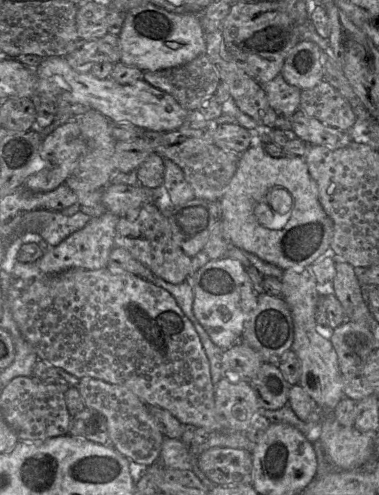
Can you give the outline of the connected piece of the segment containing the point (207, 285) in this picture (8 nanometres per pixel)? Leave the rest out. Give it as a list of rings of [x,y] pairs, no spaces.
[[[234,258],[210,260],[191,277],[191,284],[194,292],[194,315],[211,341],[223,350],[242,341],[245,323],[257,306],[258,296],[253,290],[246,267]]]

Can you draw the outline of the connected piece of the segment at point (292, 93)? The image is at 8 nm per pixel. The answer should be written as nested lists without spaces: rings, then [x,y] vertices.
[[[280,74],[261,86],[269,107],[280,117],[290,118],[298,110],[301,90],[289,85]]]

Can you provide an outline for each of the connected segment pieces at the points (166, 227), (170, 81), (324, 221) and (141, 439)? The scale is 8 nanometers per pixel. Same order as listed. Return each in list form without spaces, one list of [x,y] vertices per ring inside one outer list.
[[[155,203],[141,207],[136,219],[119,217],[114,235],[114,245],[126,249],[160,279],[171,284],[180,284],[188,279],[192,258],[176,244],[168,218],[162,214]]]
[[[201,54],[195,59],[179,66],[154,72],[145,71],[142,80],[173,96],[188,111],[196,111],[205,100],[213,96],[220,82],[215,67],[205,54]]]
[[[258,139],[239,155],[238,166],[227,189],[219,199],[220,220],[225,237],[231,245],[252,253],[282,270],[311,266],[322,255],[333,255],[330,243],[333,222],[319,201],[318,188],[311,178],[303,158],[297,156],[269,156]]]
[[[90,377],[81,378],[77,388],[85,407],[101,413],[106,418],[112,446],[118,452],[143,469],[159,460],[165,437],[150,414],[148,406],[132,391],[123,386]]]

